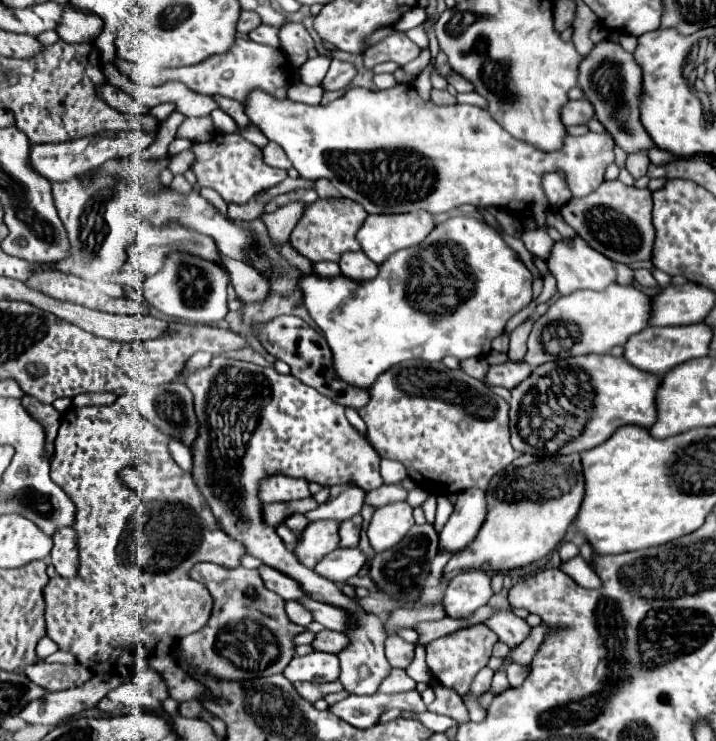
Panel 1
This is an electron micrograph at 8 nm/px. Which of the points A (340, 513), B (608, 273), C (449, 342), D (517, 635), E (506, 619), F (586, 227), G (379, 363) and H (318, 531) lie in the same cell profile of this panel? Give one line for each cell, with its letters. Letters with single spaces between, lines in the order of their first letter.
A
B
C G
D E
F
H

